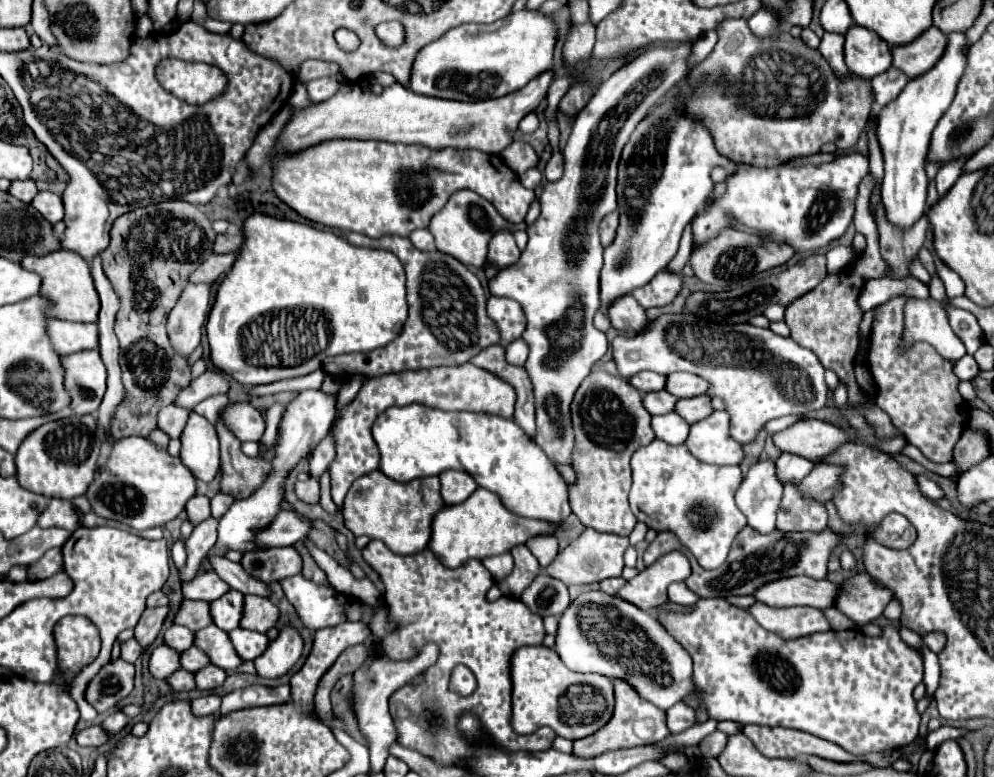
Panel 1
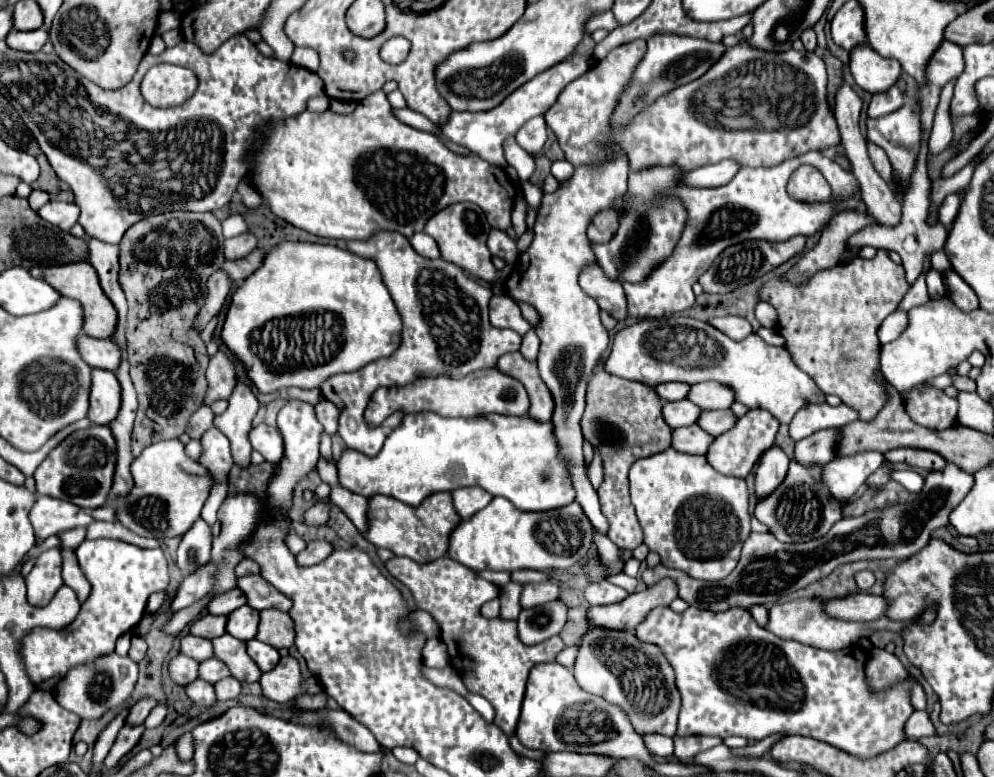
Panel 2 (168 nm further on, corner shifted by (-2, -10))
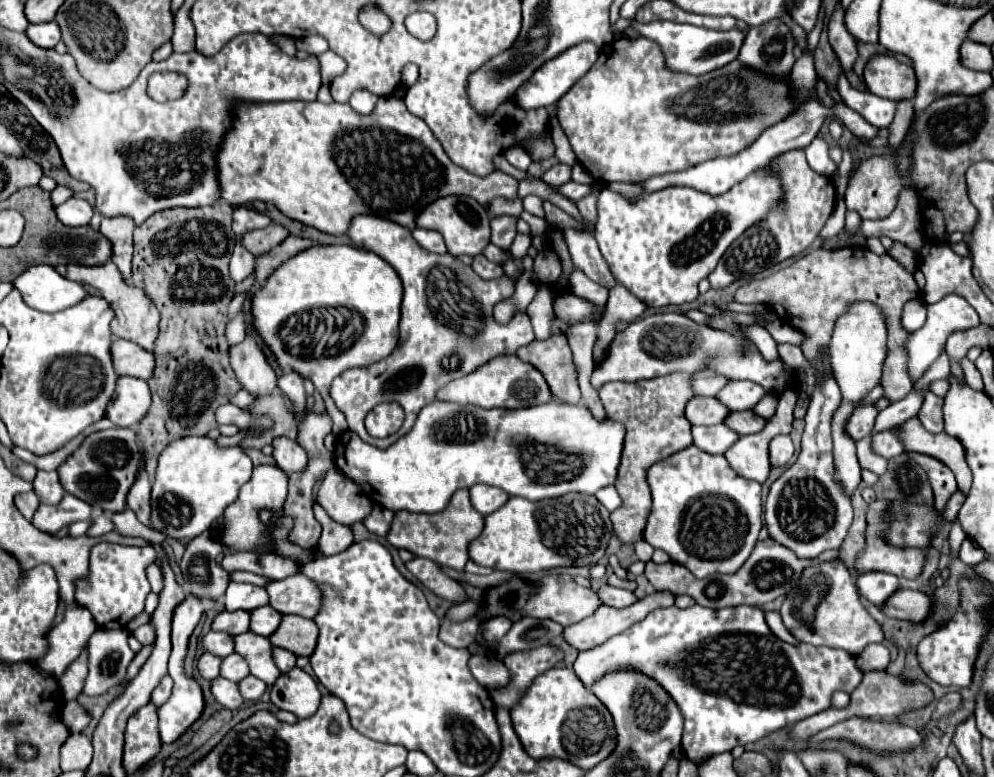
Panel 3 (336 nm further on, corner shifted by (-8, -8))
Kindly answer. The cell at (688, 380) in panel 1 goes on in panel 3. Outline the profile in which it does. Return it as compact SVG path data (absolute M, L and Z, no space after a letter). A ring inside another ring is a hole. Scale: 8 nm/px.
M728 381L728 385L718 391L718 401L724 401L730 411L752 409L762 397L764 389L752 381Z

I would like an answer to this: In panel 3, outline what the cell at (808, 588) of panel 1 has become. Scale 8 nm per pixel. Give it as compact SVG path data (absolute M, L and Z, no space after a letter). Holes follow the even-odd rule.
M898 589L894 595L890 595L886 605L882 605L880 609L886 617L920 623L926 619L930 605L932 605L930 595L922 591L912 591L912 589Z

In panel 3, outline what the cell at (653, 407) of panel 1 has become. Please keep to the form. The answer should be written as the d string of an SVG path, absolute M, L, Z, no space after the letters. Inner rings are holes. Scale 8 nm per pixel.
M694 397L686 405L686 419L692 425L718 425L728 415L728 409L714 397Z

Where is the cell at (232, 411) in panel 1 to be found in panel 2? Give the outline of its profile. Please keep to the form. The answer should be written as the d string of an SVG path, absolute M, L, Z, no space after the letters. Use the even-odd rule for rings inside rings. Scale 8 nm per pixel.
M258 425L250 431L252 447L264 455L268 463L278 465L284 459L284 439L276 427Z

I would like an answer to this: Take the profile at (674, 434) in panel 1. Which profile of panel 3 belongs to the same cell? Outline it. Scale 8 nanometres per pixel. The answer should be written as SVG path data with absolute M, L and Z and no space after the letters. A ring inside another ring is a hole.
M726 425L692 427L692 437L694 445L706 453L724 453L738 439L738 435Z

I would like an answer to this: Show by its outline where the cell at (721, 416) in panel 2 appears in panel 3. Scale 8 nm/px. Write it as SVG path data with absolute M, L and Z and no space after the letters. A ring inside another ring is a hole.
M732 411L730 417L726 417L726 421L724 421L724 425L734 429L734 433L738 433L738 435L758 433L764 427L764 423L766 423L766 419L762 419L754 411Z

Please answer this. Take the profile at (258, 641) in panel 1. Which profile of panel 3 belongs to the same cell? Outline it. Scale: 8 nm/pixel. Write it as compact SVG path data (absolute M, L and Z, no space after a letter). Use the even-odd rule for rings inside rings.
M274 647L274 663L278 665L278 669L280 669L282 673L286 673L288 669L292 669L292 667L296 665L296 655L290 653L288 649L278 649L278 647Z

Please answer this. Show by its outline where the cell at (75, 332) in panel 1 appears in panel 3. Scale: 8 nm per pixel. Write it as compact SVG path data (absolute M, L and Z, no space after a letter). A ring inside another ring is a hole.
M114 339L110 345L110 353L114 361L114 373L138 379L148 379L152 375L154 357L140 345L124 339Z

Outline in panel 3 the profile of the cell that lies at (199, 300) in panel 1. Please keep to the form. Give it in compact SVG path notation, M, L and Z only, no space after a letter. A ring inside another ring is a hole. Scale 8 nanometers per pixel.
M238 237L234 255L232 255L232 259L230 259L230 279L232 279L234 283L240 283L240 281L244 281L252 271L254 271L254 255L248 253L248 251L240 245L240 237Z

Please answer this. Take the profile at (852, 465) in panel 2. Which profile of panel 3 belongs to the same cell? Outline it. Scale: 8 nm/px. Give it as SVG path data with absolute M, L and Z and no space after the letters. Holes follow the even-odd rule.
M890 431L886 433L876 433L872 435L872 451L884 459L890 459L890 457L896 457L896 455L902 455L904 453L904 447L902 443L898 441L898 437Z

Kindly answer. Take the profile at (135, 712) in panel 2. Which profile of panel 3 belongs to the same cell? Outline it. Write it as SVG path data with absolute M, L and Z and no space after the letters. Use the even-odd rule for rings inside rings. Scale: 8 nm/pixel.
M166 675L160 681L160 685L154 689L150 703L154 703L156 707L160 707L160 705L164 705L170 699L170 693L172 693L172 679L170 679L170 675Z

